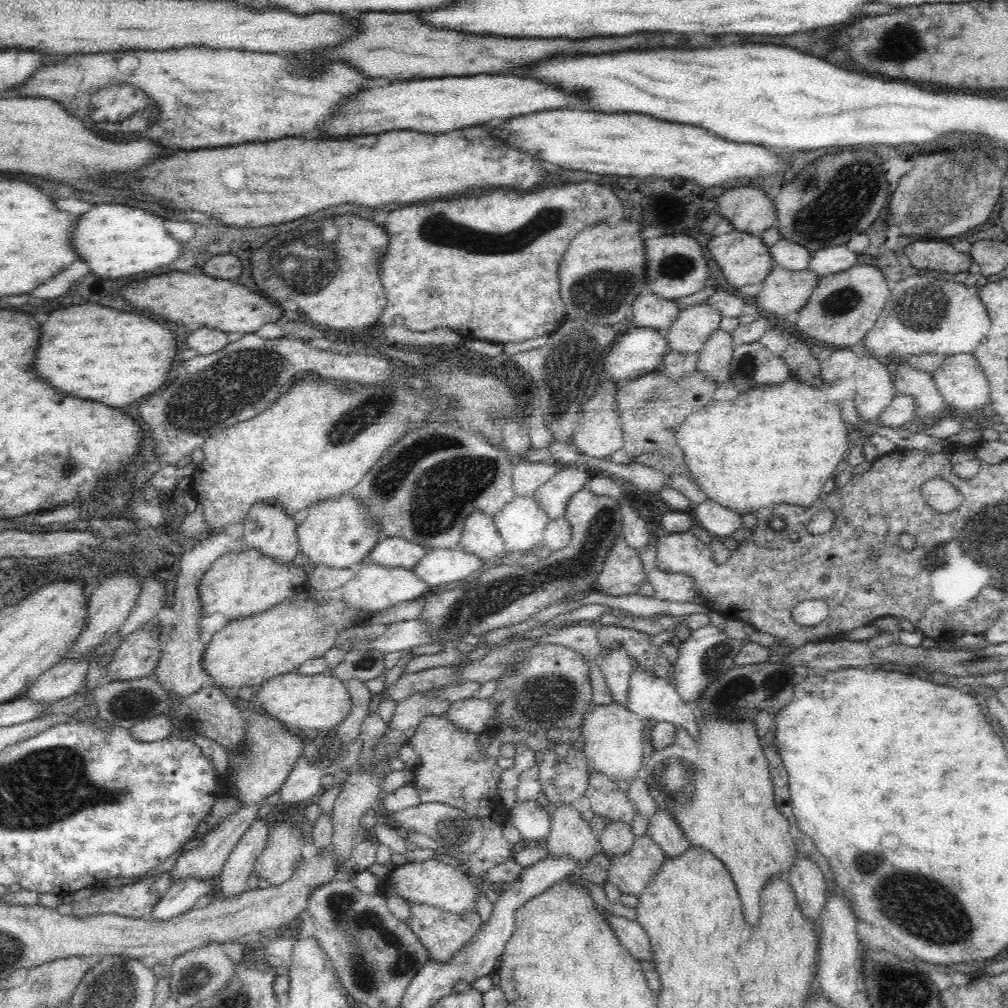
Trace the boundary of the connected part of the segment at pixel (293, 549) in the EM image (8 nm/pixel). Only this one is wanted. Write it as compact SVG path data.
M257 502L250 507L248 516L243 520L244 542L246 548L260 550L265 556L280 563L292 563L299 551L296 522L280 503Z

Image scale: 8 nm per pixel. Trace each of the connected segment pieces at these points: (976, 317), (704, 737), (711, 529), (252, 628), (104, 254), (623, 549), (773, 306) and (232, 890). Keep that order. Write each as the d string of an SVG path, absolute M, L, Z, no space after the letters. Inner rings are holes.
M936 271L922 272L897 281L878 321L862 340L861 350L880 356L972 353L991 330L986 305L977 287L943 280Z
M699 713L699 734L697 739L692 739L690 733L682 727L675 727L675 739L673 743L660 750L655 750L654 754L651 754L650 760L642 768L642 776L652 799L656 803L656 808L661 809L662 807L668 807L672 811L672 817L676 819L676 823L682 827L690 845L700 844L700 846L706 846L710 848L710 852L714 852L722 862L726 862L726 868L730 870L734 882L736 882L736 888L738 888L738 894L740 894L740 900L742 900L742 908L744 908L744 918L746 922L754 924L758 918L760 918L760 890L762 886L766 884L766 880L772 876L772 874L782 874L782 872L788 872L788 868L791 867L793 863L793 858L796 856L797 848L795 842L790 834L788 819L780 813L778 807L776 807L776 801L774 800L774 785L772 779L770 778L770 767L768 764L768 759L764 755L762 746L760 745L760 737L757 735L756 725L754 721L750 719L730 719L728 717L718 717L716 715L703 715Z
M706 499L698 505L695 505L694 518L698 525L709 534L719 538L728 538L738 529L743 528L742 515L729 510L720 505L720 503Z
M323 597L319 603L310 598L292 598L258 614L232 619L216 631L203 657L203 668L212 677L213 685L229 693L242 686L257 688L269 678L294 672L300 664L323 657L335 646L340 632L361 625L358 622L362 609L348 607L342 597Z
M96 204L84 212L74 224L72 248L86 262L92 274L106 280L160 268L174 262L176 254L180 254L180 242L166 234L160 216L122 204Z
M623 537L616 541L598 574L597 589L608 595L638 594L640 584L647 580L641 554L635 552Z
M774 266L763 280L761 291L754 300L764 308L764 315L784 319L787 314L798 312L808 302L820 279L818 273L810 269L791 271Z
M255 817L248 830L240 837L217 878L220 898L232 898L248 889L246 882L253 873L258 855L265 847L269 827L266 817Z

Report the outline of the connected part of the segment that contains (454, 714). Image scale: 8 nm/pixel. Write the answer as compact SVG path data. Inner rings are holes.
M471 698L452 701L446 715L458 727L480 733L496 722L496 703L488 698Z

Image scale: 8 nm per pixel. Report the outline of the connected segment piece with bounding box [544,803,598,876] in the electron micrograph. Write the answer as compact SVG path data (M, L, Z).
M561 803L551 814L551 828L544 843L548 855L578 859L574 874L579 876L582 865L598 850L598 835L573 803Z

